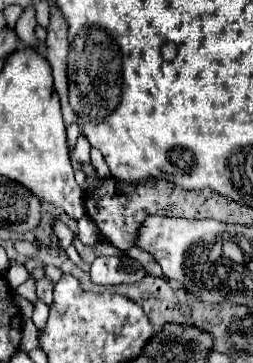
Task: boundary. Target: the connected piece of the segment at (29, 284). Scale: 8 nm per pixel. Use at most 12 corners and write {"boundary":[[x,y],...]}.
{"boundary":[[28,277],[16,289],[24,299],[36,301],[36,279]]}

